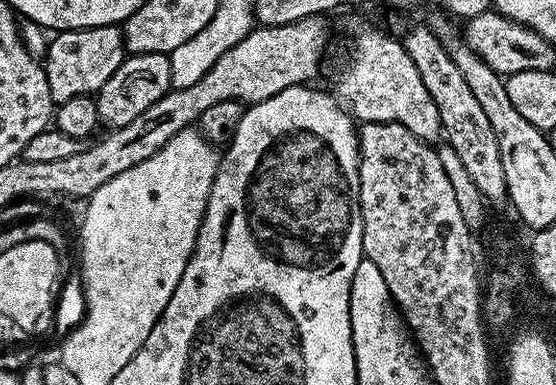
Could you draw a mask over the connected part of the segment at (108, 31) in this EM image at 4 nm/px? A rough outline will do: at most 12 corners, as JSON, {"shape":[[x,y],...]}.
{"shape":[[121,27],[71,28],[44,53],[55,105],[94,96],[126,59]]}

